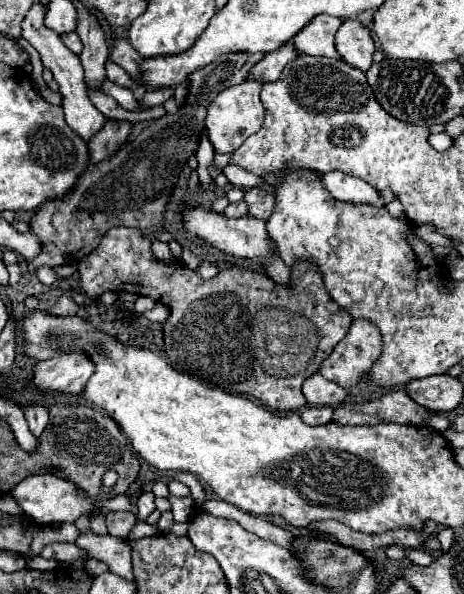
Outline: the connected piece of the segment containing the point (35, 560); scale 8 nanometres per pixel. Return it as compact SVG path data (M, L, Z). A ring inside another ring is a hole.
M32 557L32 559L26 559L26 561L28 561L30 569L38 569L38 571L50 571L50 569L58 567L56 561L48 561L48 559L42 559L42 557Z

